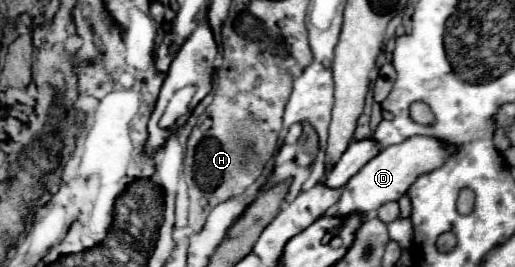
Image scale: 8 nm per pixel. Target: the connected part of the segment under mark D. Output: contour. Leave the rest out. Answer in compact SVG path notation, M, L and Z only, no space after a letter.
M414 136L414 138L404 140L402 144L394 144L394 146L384 148L376 158L372 158L362 168L362 172L358 172L342 188L340 200L336 202L336 216L338 218L350 218L352 214L370 216L382 204L398 202L420 174L440 168L448 156L450 156L450 148L446 148L442 142L438 142L434 138L426 138L426 136Z

